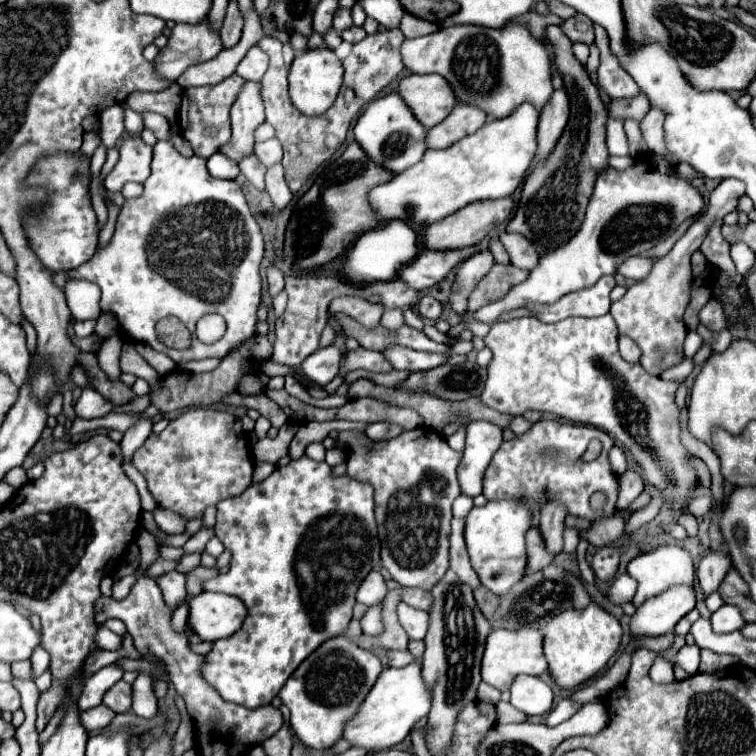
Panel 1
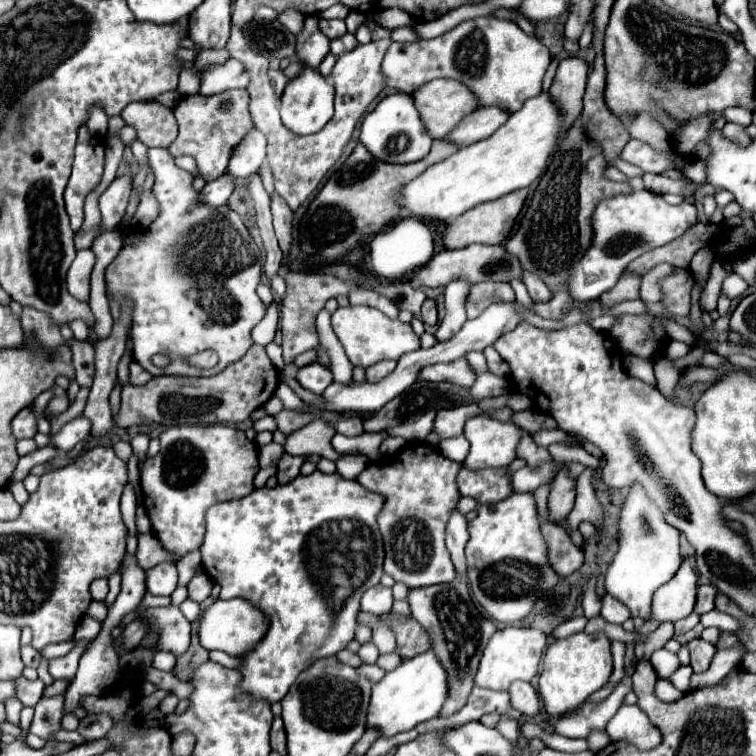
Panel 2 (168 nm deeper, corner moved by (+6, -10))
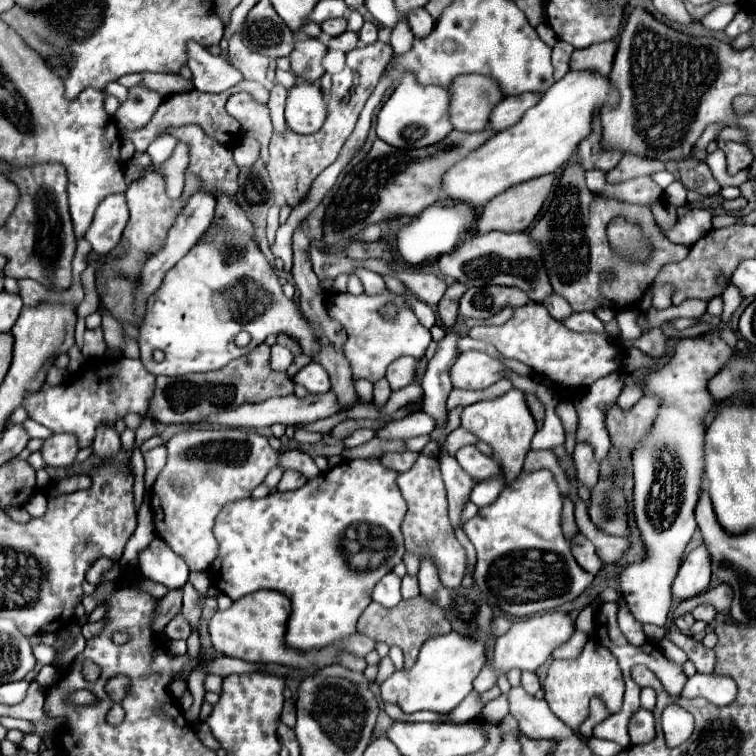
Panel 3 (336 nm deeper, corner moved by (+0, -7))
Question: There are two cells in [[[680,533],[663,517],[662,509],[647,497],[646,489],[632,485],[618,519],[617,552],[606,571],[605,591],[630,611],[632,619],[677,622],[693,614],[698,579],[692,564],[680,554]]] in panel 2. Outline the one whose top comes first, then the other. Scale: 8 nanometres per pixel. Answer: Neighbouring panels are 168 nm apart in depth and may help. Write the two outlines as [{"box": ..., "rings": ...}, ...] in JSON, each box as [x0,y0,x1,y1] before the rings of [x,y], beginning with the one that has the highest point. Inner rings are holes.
[{"box":[604,484,682,619],"rings":[[[639,484],[629,487],[618,519],[617,552],[606,571],[604,585],[606,593],[624,603],[632,619],[651,619],[656,589],[671,580],[682,565],[680,533],[666,522],[662,509],[651,502],[646,489]]]},{"box":[651,559,698,624],"rings":[[[683,559],[671,580],[656,589],[651,608],[651,620],[659,624],[677,622],[693,614],[697,598],[698,579],[693,565]]]}]

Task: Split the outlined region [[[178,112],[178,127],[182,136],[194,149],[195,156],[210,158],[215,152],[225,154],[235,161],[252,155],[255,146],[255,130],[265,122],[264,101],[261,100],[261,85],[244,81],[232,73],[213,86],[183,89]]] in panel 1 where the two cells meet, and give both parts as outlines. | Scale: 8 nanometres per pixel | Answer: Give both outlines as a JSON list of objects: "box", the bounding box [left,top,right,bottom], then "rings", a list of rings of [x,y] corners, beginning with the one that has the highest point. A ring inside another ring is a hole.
[{"box":[178,73,245,158],"rings":[[[232,73],[213,86],[190,87],[183,89],[182,103],[178,112],[178,127],[182,136],[194,149],[195,156],[210,158],[219,152],[221,146],[228,144],[232,138],[232,121],[230,111],[245,81],[238,74]]]},{"box":[220,81,265,161],"rings":[[[245,81],[230,111],[232,139],[221,146],[220,152],[235,161],[252,155],[255,146],[255,130],[265,122],[264,101],[261,100],[261,85]]]}]

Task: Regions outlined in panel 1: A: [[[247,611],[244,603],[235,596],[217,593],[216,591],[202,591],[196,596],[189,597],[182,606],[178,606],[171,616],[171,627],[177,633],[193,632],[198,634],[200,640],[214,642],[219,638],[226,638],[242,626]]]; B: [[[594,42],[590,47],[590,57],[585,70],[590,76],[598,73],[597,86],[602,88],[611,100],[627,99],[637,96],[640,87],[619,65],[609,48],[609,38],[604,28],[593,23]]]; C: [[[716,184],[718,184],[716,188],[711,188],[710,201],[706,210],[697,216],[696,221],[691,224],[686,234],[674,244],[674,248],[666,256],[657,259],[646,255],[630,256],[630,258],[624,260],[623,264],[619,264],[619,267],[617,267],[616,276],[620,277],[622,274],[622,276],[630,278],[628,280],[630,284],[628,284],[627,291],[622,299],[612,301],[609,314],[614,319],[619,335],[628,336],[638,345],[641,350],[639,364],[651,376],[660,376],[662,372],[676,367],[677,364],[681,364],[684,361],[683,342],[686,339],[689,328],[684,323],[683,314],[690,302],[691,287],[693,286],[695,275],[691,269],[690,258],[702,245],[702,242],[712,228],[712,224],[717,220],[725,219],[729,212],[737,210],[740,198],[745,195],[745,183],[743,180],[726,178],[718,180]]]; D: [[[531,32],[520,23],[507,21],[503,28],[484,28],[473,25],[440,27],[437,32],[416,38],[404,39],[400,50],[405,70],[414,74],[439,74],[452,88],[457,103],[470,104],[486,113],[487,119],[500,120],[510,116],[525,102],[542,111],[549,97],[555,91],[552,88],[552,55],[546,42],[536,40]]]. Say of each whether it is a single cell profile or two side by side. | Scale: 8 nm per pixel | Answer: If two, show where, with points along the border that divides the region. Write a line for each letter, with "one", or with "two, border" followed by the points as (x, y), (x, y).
A: two, border (187, 600), (187, 615), (187, 629)
B: two, border (593, 42), (598, 51), (597, 71)
C: two, border (654, 259), (652, 267), (643, 278), (630, 282)
D: one

